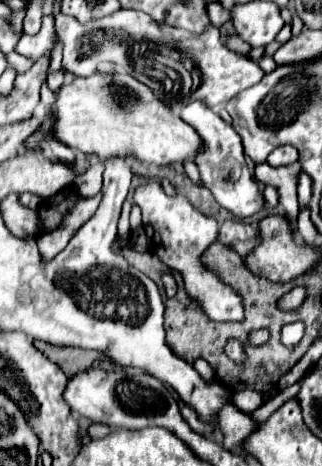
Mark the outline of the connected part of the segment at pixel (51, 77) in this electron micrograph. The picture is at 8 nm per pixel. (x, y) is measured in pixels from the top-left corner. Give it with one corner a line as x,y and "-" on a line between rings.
64,68
59,71
53,71
49,70
48,72
48,78
47,78
47,84
50,90
52,90
55,94
58,92
60,89
60,86
65,83
65,74
67,73

